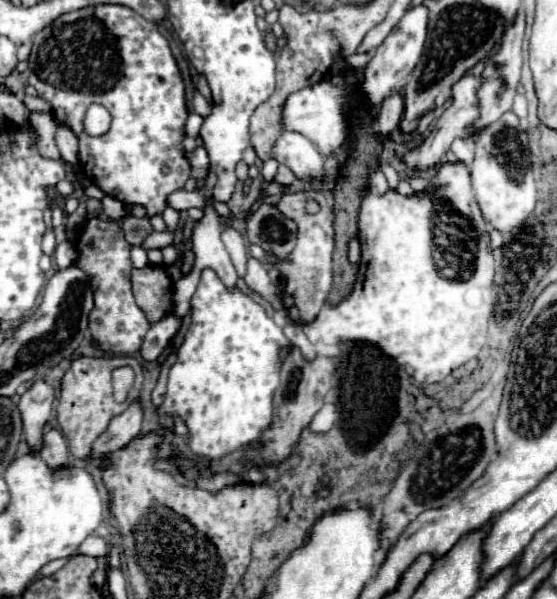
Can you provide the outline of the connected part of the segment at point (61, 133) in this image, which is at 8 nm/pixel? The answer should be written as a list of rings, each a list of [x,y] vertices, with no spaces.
[[[59,124],[55,132],[55,142],[61,152],[61,158],[65,158],[69,164],[79,162],[79,138],[75,136],[75,132],[71,132],[71,128],[67,128],[65,124]]]

